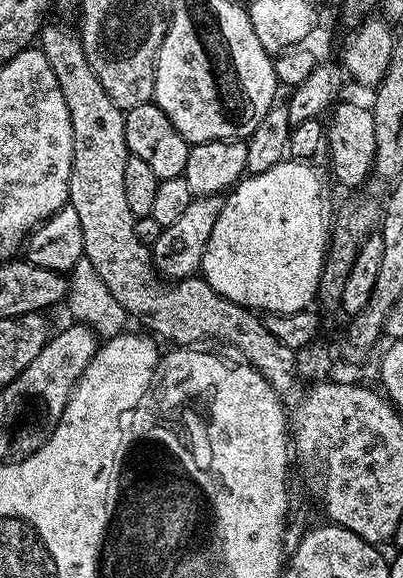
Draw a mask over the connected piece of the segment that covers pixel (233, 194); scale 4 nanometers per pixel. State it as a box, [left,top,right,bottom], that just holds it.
[201,159,329,313]

